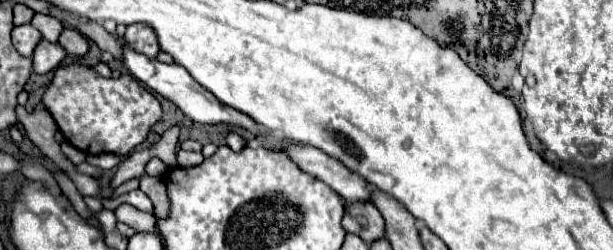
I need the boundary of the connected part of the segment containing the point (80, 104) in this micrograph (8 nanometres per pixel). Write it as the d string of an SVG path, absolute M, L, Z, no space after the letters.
M85 65L57 69L43 95L43 103L59 125L63 137L73 147L91 155L127 155L145 141L149 129L161 117L161 103L135 77L130 74L123 74L119 79L99 77Z

